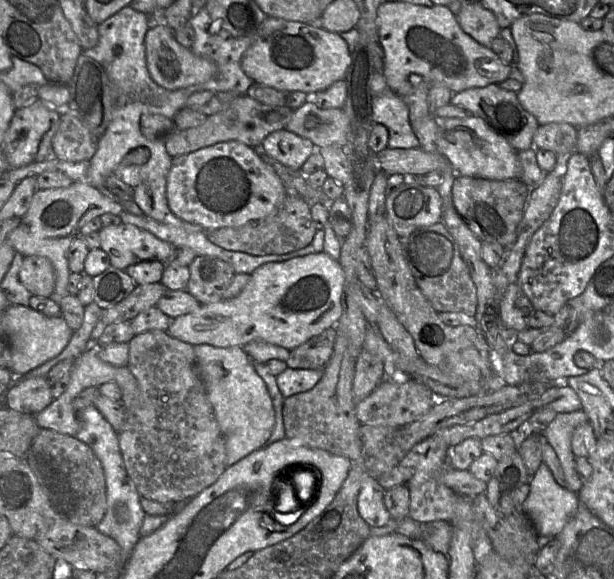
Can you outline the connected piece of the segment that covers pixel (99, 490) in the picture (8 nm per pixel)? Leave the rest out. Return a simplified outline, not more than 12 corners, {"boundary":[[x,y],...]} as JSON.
{"boundary":[[41,428],[24,459],[60,517],[99,525],[99,459]]}

